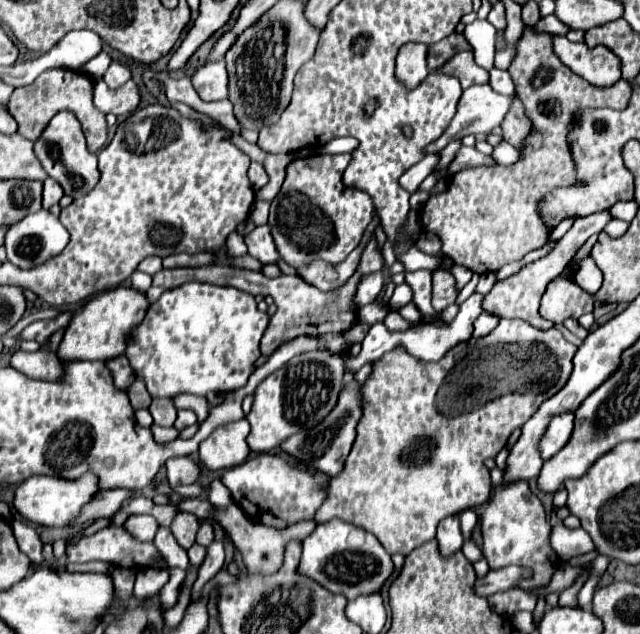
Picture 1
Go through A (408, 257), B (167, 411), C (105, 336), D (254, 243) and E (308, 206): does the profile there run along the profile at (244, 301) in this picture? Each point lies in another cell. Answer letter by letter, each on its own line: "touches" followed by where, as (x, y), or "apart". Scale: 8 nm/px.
A: apart
B: touches (163, 397)
C: touches (132, 328)
D: apart
E: apart

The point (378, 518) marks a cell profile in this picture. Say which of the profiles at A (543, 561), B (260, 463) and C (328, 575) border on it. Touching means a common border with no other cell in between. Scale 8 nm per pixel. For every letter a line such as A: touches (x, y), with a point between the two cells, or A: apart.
A: touches (487, 499)
B: touches (324, 498)
C: touches (361, 528)

